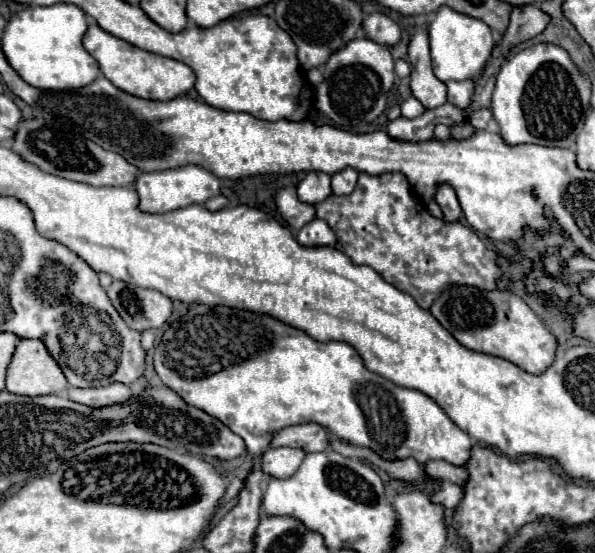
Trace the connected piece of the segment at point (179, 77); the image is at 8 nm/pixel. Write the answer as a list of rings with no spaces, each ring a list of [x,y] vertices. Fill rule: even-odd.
[[[98,24],[88,26],[88,32],[84,34],[82,44],[88,50],[88,54],[92,58],[96,58],[96,62],[100,64],[102,74],[112,84],[116,84],[116,88],[120,88],[122,92],[128,92],[132,96],[138,96],[138,98],[144,98],[144,100],[168,102],[176,96],[184,96],[188,90],[194,88],[196,76],[194,76],[190,66],[186,66],[184,62],[166,58],[166,56],[146,52],[142,48],[136,48],[130,42],[104,32]]]

